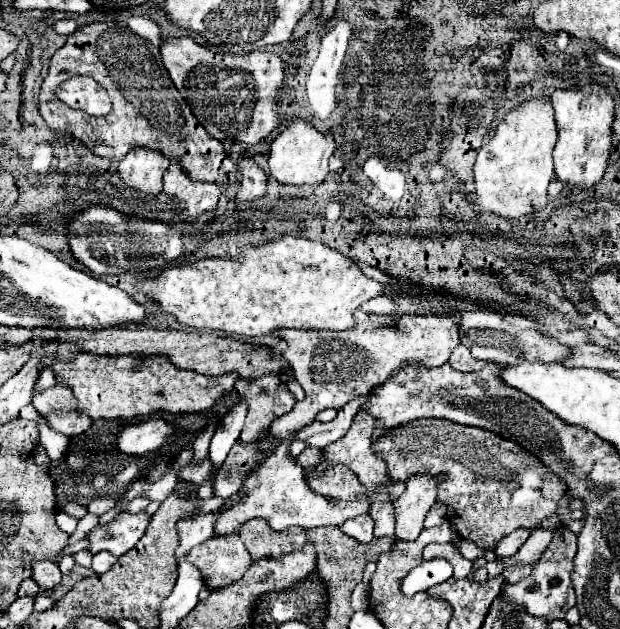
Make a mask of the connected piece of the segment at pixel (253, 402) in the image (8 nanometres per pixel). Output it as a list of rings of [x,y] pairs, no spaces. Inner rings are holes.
[[[275,374],[261,376],[253,382],[245,382],[243,378],[239,378],[235,382],[235,390],[243,398],[247,398],[249,404],[247,420],[241,432],[243,444],[251,444],[257,438],[263,438],[269,424],[277,416],[289,412],[297,402],[295,396],[283,384],[283,380],[279,380]]]

